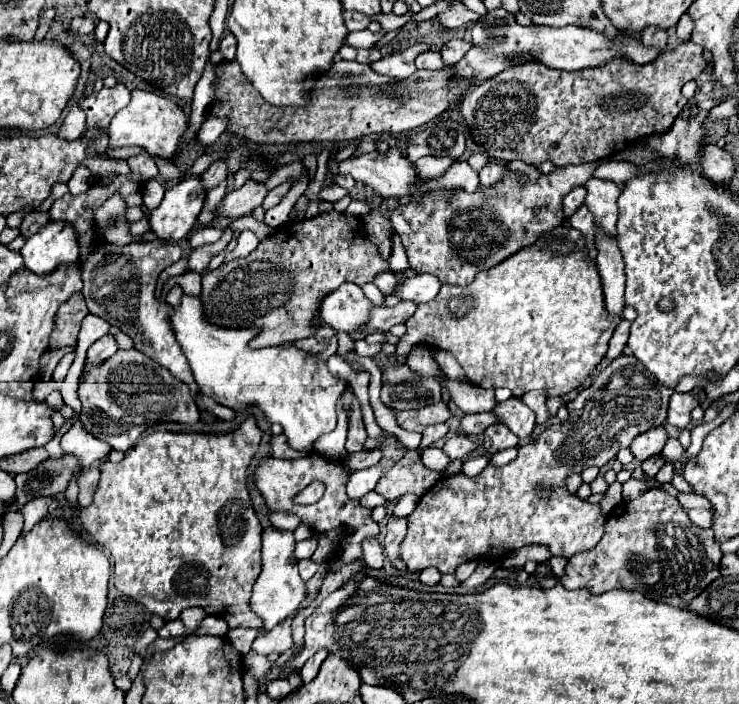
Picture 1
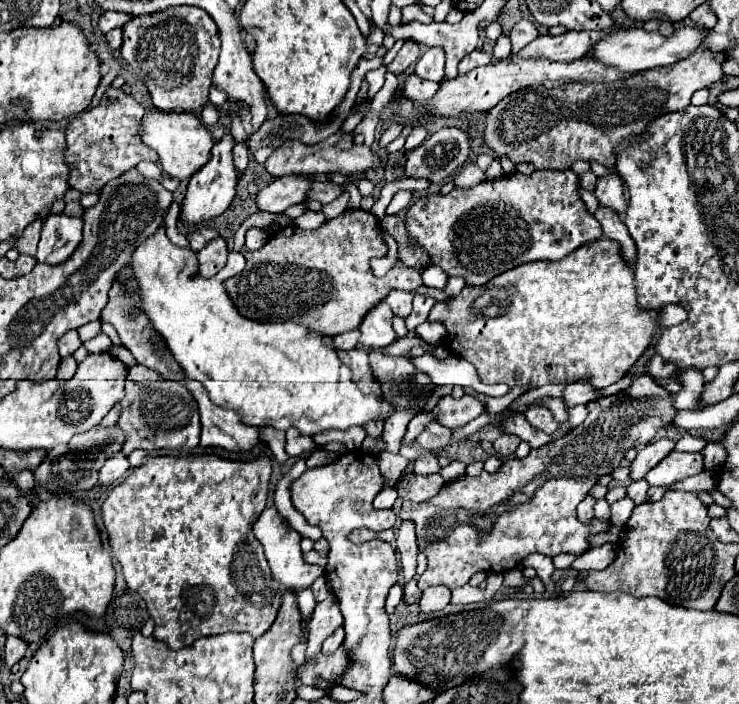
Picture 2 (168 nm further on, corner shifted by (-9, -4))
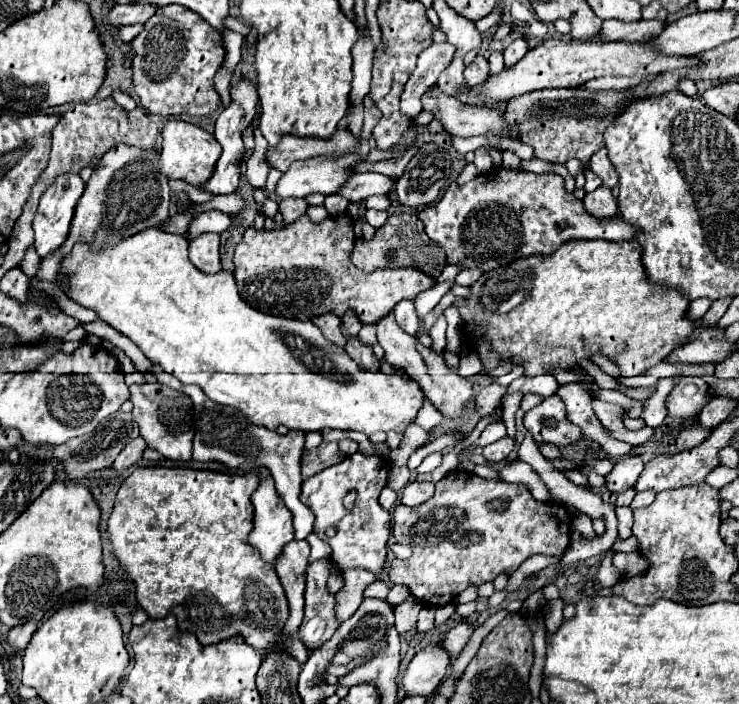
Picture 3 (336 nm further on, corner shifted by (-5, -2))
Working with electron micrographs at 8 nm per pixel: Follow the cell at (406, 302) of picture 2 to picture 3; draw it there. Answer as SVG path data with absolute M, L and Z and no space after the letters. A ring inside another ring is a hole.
M402 301L394 307L394 317L396 317L396 323L400 325L402 331L406 331L408 335L416 335L418 327L420 327L420 319L414 311L414 303L412 301Z

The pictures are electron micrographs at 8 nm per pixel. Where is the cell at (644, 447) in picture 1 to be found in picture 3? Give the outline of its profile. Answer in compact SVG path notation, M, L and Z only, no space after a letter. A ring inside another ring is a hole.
M626 455L622 461L618 461L610 475L606 475L606 485L614 493L622 493L630 487L634 487L638 475L644 469L644 461L640 455Z

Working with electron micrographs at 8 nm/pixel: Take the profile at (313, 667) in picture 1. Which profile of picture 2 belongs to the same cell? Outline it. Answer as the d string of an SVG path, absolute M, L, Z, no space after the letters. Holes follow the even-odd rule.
M338 627L338 629L322 643L322 651L324 651L324 653L334 653L334 651L342 645L342 641L344 641L344 627Z

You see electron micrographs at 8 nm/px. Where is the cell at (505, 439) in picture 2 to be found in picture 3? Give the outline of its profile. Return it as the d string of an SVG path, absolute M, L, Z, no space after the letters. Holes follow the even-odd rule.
M504 437L504 439L496 441L496 443L486 445L482 455L486 457L486 461L498 463L498 461L504 461L512 449L514 449L514 439L512 439L512 437Z

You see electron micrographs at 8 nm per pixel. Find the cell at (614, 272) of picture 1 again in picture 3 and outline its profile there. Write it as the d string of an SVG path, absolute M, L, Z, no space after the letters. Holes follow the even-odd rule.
M600 185L596 191L586 193L586 197L582 199L584 207L590 215L598 217L598 219L606 219L606 217L616 217L618 215L618 201L614 199L612 191L604 185Z

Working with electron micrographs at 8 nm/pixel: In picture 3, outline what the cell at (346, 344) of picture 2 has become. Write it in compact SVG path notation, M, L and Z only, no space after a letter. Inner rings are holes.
M348 311L344 317L342 317L342 329L344 329L344 333L346 335L358 335L358 331L362 329L362 323L358 321L358 317L352 313L352 311Z

